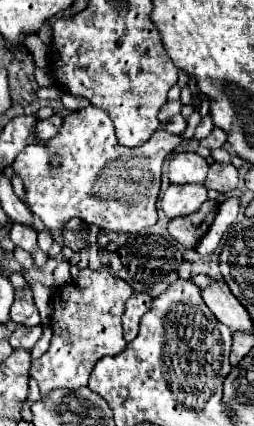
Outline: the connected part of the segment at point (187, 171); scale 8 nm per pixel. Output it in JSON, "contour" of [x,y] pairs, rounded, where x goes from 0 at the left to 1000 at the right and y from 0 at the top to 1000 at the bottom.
{"contour":[[[693,359],[661,392],[669,430],[803,430],[819,406],[819,383],[772,359]]]}

